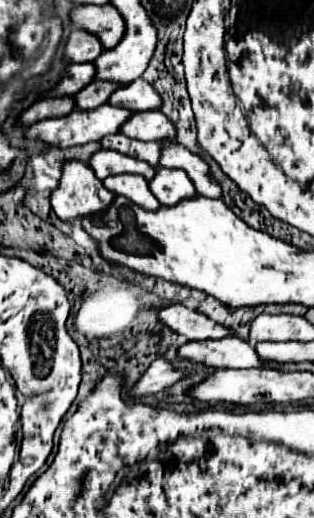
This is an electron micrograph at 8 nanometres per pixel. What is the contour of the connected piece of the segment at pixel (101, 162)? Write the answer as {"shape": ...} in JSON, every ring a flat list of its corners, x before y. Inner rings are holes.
{"shape":[[102,149,102,151,94,153,90,159,90,167,94,169,94,173,100,181,104,181,110,175,122,175,122,173,144,175,148,181,152,181,156,175,156,169,152,165,148,165,146,161,140,161,140,159,122,155,118,151,110,151,110,149]]}

